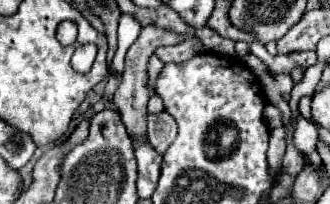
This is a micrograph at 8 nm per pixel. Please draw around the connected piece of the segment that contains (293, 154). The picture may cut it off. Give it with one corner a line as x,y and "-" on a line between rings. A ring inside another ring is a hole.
288,130
288,148
286,148
286,154
284,154
284,160
282,160
282,170
296,176
300,172
300,168
304,166
304,156
298,154
298,150
294,148
292,132
294,130

